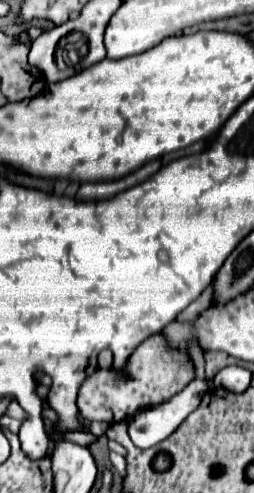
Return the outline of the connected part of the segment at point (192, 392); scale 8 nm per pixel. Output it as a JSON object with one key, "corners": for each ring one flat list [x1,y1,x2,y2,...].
{"corners":[[194,379,170,401,136,413,136,417,132,417,132,421,128,423,128,435,134,445,140,449,148,449,164,441,164,437,170,437,172,431,176,431,182,421,200,405,202,391,208,391,208,381]]}

